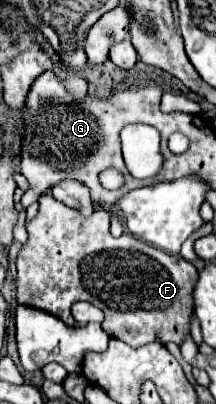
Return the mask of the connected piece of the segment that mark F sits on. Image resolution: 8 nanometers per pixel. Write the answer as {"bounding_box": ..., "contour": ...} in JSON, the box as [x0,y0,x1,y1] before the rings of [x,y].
{"bounding_box":[17,194,197,346],"contour":[[[51,194],[39,198],[39,212],[33,220],[27,220],[27,242],[17,256],[17,302],[33,306],[53,314],[70,327],[75,325],[71,307],[79,300],[87,300],[101,308],[105,314],[105,332],[131,346],[143,346],[149,342],[177,342],[189,334],[189,322],[193,316],[193,288],[197,284],[197,268],[181,256],[167,254],[159,248],[143,244],[131,234],[113,238],[109,234],[109,212],[95,208],[89,218],[83,218],[79,210],[67,208]]]}

